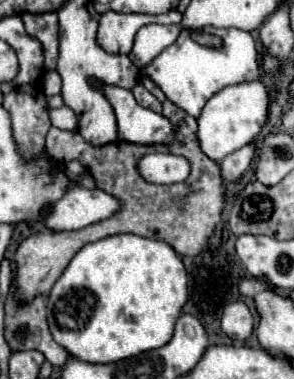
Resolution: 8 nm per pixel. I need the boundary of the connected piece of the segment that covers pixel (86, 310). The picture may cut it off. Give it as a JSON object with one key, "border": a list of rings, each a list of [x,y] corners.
{"border":[[[111,235],[87,243],[71,259],[47,297],[47,323],[53,339],[65,351],[87,363],[115,363],[143,351],[159,349],[173,337],[173,325],[187,303],[187,273],[175,251],[163,243],[139,235]]]}

